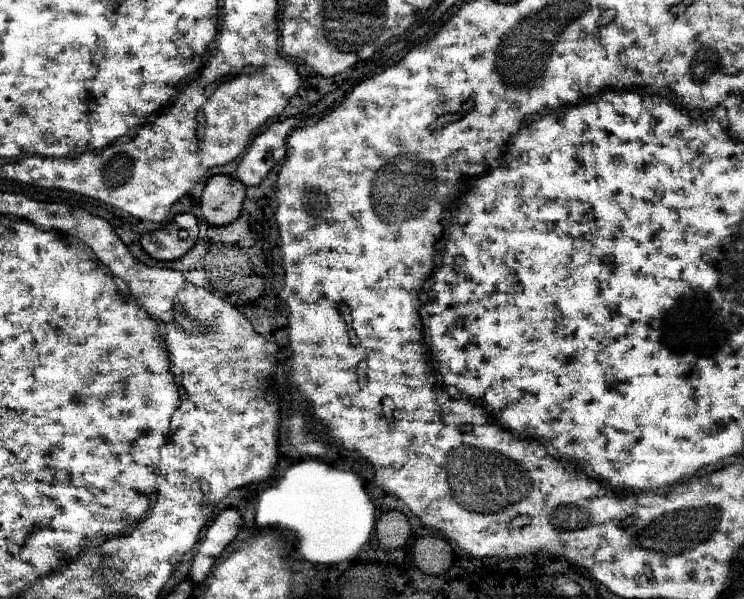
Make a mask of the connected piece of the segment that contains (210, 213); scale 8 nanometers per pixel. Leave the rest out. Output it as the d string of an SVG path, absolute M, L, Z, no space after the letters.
M211 176L201 196L201 210L209 224L225 226L239 218L245 200L245 186L233 176Z

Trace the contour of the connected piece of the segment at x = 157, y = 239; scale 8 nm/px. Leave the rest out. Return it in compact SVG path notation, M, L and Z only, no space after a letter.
M177 214L167 226L143 236L141 244L157 260L175 260L195 244L197 230L193 214Z

